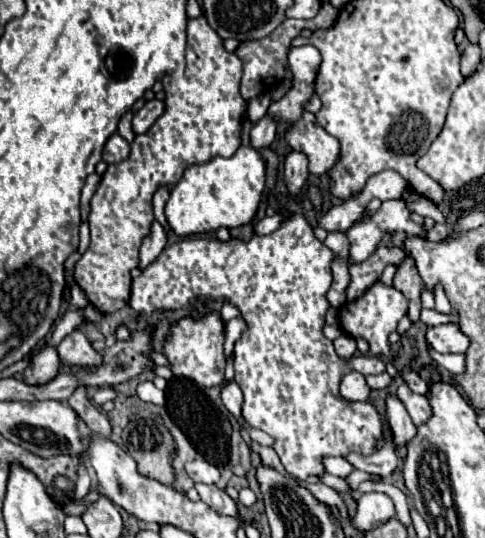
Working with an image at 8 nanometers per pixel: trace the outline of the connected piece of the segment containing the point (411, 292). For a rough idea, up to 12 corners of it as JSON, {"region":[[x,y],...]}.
{"region":[[411,256],[399,264],[393,286],[407,296],[419,322],[423,282]]}

